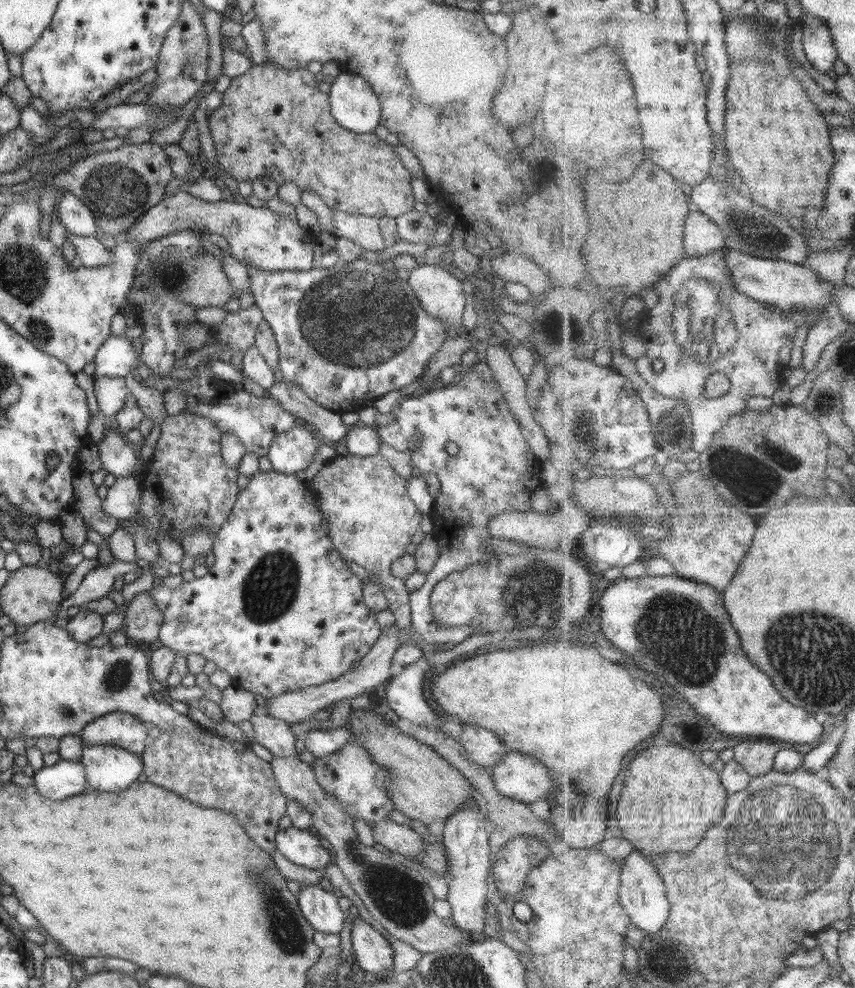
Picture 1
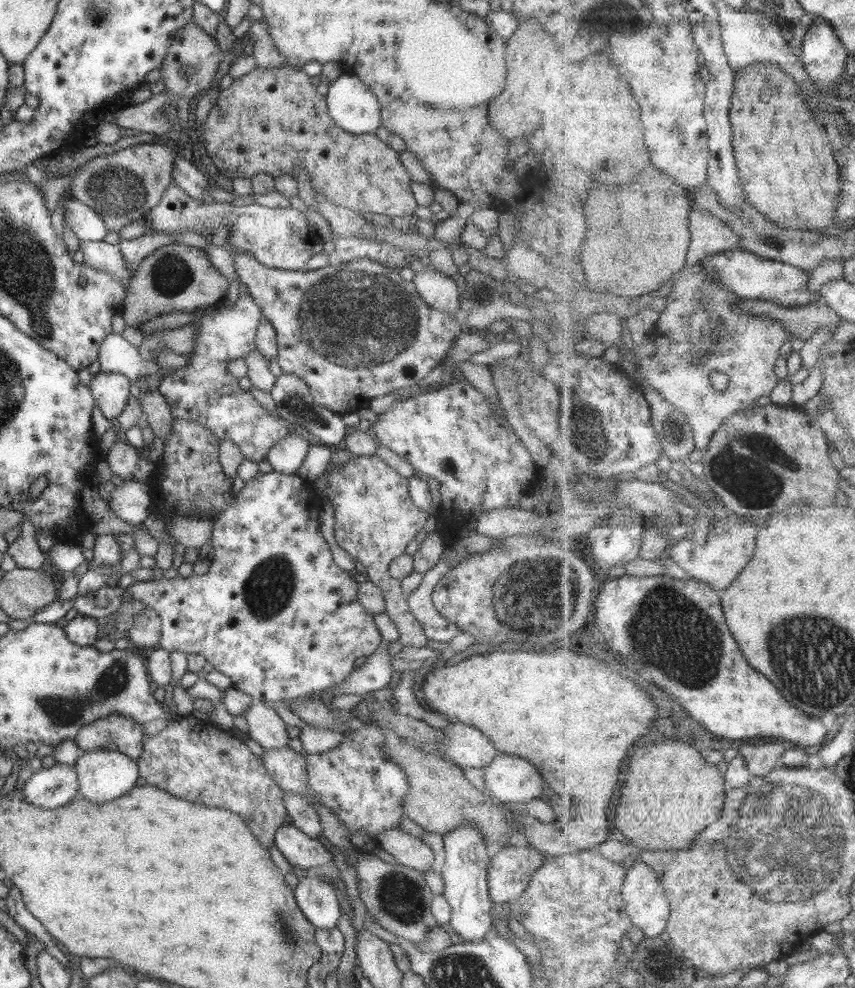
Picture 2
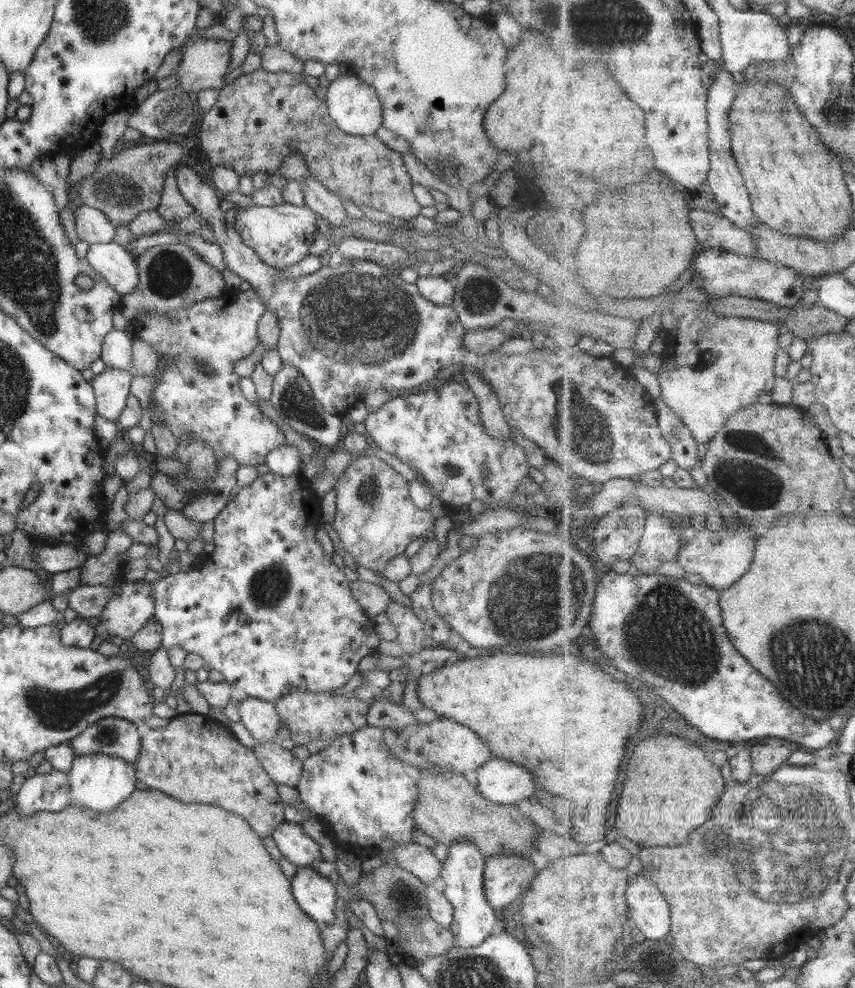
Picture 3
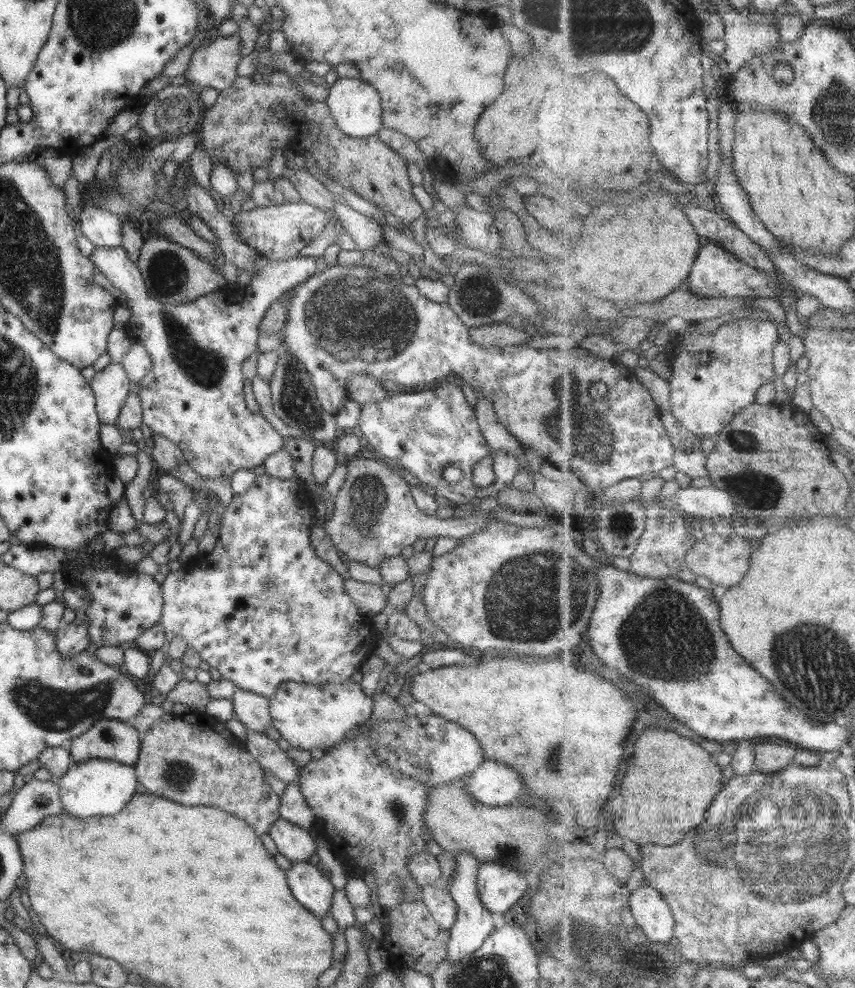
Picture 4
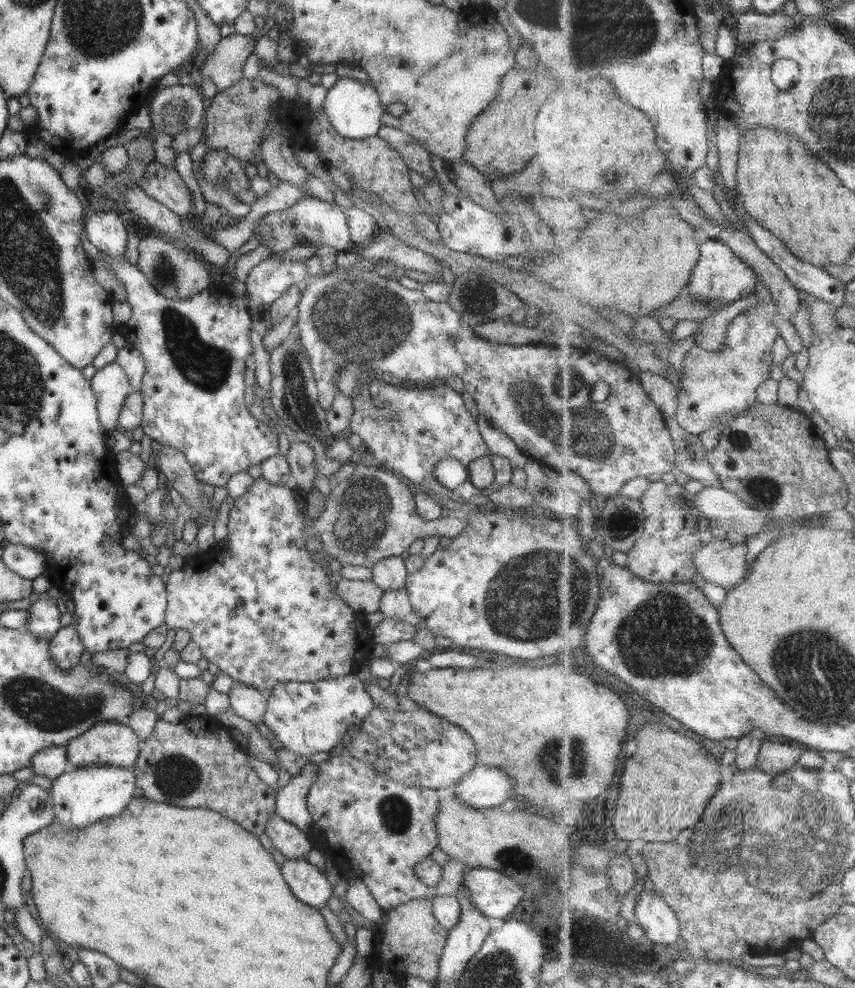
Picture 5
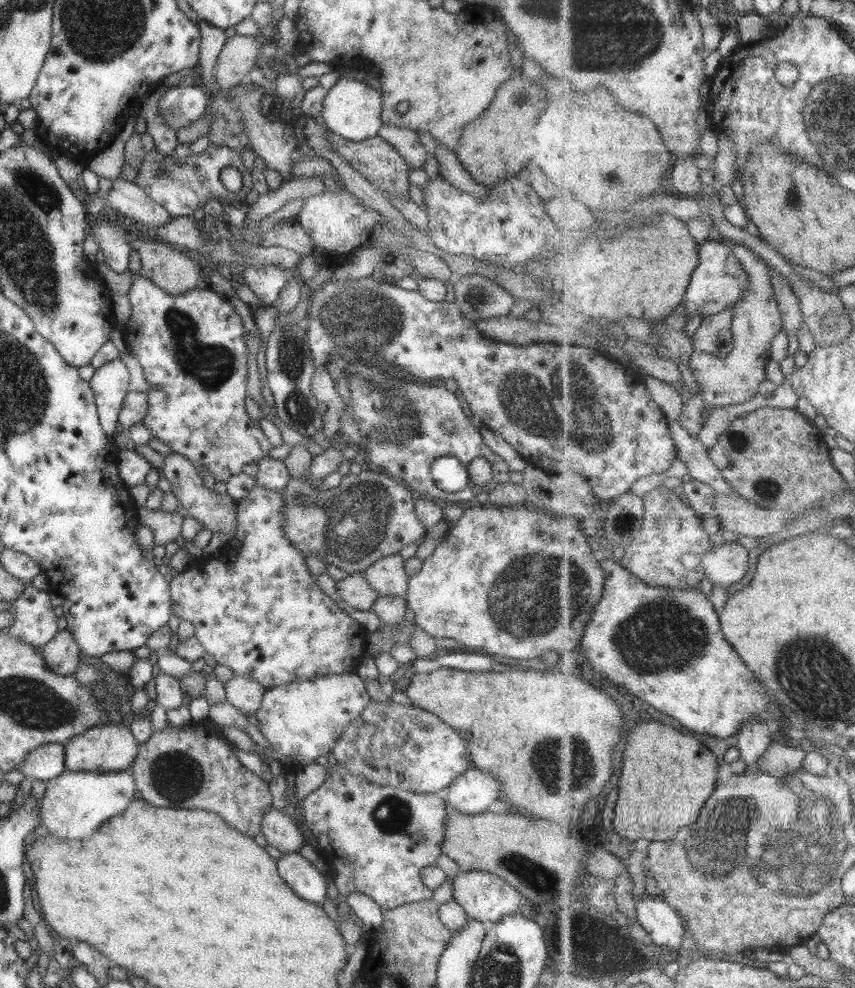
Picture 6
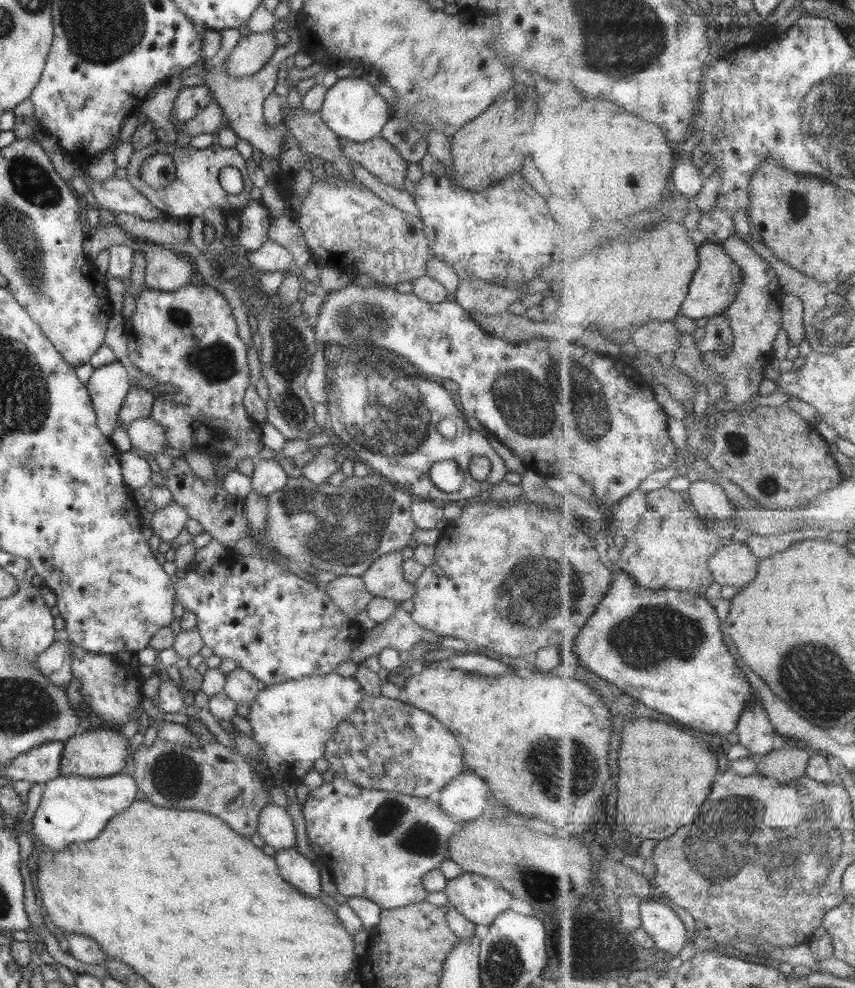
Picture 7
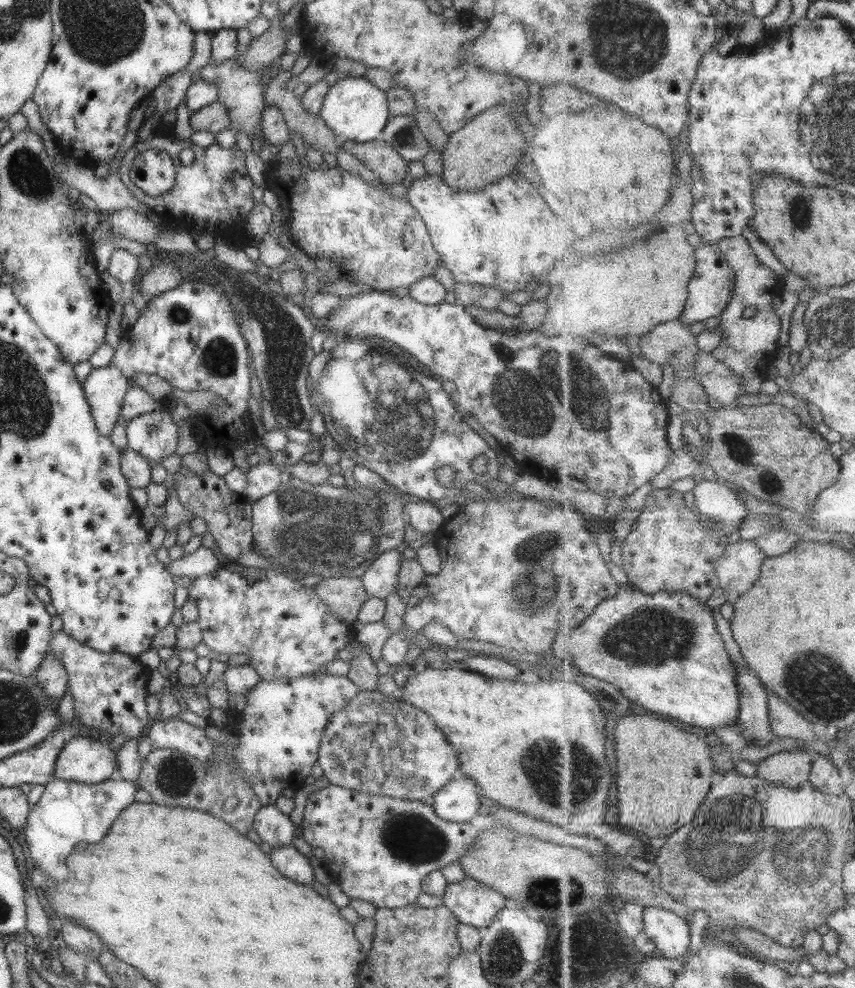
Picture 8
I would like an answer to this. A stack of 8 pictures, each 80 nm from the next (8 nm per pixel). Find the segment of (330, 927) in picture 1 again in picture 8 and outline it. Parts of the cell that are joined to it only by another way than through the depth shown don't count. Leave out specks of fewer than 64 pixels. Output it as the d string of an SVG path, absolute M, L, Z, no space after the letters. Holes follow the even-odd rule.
M293 845L272 848L268 854L270 863L285 877L297 884L311 886L314 881L309 860Z

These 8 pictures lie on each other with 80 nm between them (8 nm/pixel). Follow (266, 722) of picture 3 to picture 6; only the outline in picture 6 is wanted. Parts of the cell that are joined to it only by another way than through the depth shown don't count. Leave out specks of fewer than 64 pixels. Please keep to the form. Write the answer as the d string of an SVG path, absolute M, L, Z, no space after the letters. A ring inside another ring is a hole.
M233 674L224 684L225 701L242 713L254 713L259 710L264 688L246 676Z

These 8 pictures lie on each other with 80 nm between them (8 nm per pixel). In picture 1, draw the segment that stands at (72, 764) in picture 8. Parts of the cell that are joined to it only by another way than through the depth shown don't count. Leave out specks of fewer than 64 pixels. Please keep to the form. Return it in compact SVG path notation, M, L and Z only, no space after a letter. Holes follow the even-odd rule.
M110 712L88 722L79 734L84 746L115 745L139 757L149 741L147 727L136 716Z

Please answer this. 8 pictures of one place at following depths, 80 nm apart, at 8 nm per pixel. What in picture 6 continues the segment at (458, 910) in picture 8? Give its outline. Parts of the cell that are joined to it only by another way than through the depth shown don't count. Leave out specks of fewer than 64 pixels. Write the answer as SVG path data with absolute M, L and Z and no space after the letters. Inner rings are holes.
M458 871L452 880L452 899L459 904L465 911L465 914L472 919L478 920L480 923L485 924L487 921L497 922L504 916L518 912L519 900L521 895L512 886L509 886L503 879L498 876L492 875L483 871Z

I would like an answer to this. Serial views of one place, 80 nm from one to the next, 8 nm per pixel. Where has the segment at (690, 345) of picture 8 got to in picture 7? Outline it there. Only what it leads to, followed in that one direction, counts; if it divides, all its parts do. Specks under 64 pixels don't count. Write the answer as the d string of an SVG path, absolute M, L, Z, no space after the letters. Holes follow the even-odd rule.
M672 320L649 321L634 326L630 332L630 343L659 358L665 352L675 354L678 351L679 339L682 334Z

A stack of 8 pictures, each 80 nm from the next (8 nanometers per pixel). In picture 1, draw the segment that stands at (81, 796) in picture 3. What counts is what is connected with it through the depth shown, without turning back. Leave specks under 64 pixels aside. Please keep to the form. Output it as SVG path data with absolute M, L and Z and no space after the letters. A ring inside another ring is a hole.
M115 745L84 746L79 762L85 769L88 782L85 792L89 793L91 791L117 792L125 790L143 770L141 760L137 755L130 753L127 749L117 748Z

